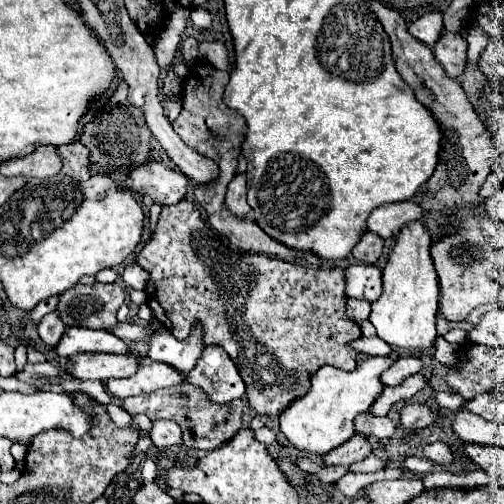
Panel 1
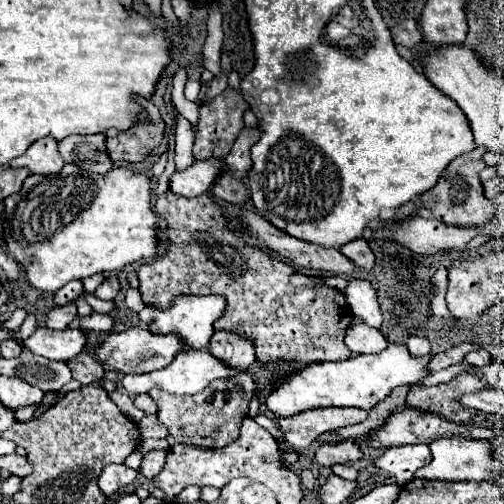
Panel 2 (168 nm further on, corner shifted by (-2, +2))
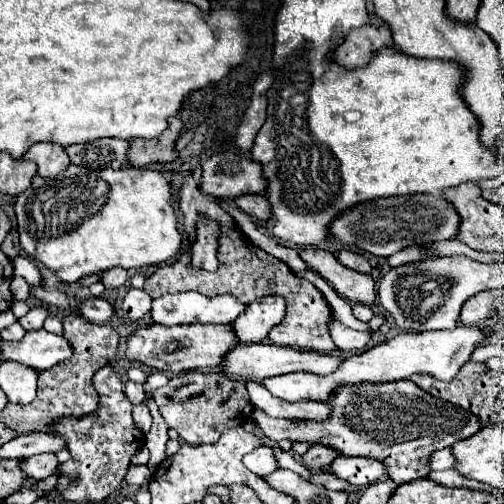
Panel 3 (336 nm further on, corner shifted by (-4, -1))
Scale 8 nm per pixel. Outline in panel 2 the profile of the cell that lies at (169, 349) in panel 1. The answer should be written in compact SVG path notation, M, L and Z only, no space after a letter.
M178 295L168 309L144 307L140 319L148 325L150 331L180 331L184 339L188 339L190 349L204 349L214 335L214 321L224 315L224 297L222 295Z

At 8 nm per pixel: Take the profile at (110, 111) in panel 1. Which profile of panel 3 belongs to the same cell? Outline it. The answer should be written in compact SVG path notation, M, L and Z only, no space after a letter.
M168 118L168 128L156 140L132 140L128 150L130 166L146 166L152 162L170 162L178 154L174 152L174 142L182 132L182 122L178 118Z

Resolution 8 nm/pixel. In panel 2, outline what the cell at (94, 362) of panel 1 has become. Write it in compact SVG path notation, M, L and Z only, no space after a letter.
M130 327L122 333L112 333L96 351L98 359L106 365L112 367L114 371L120 373L148 373L154 369L162 369L168 367L174 359L176 353L184 351L186 345L182 341L182 337L178 333L152 333L148 329L140 329L140 327Z

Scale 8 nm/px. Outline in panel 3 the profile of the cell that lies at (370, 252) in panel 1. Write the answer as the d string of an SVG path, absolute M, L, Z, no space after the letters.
M340 248L340 250L336 252L336 258L338 258L344 266L348 266L348 268L352 268L352 270L356 270L356 272L370 274L370 262L368 262L362 254L358 254L358 252Z

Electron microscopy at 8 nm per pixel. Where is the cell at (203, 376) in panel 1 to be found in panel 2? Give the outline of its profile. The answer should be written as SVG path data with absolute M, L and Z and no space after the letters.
M216 329L208 349L212 349L212 355L216 355L218 359L232 363L232 367L240 367L240 371L246 371L256 359L254 341L244 335L238 335L236 331Z

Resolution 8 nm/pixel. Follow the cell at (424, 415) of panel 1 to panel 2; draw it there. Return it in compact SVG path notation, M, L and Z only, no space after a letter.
M464 373L454 377L450 383L440 383L432 387L414 383L410 385L406 401L412 407L430 409L432 413L438 413L456 423L470 423L476 415L480 415L480 411L464 407L460 403L460 397L484 389L492 389L492 385L486 379L482 379L478 373Z

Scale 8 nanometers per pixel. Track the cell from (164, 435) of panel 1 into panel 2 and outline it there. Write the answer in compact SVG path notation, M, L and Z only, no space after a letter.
M140 393L140 395L134 395L134 405L138 407L138 409L142 409L146 415L154 415L156 413L156 403L154 403L154 399L148 395L148 393Z

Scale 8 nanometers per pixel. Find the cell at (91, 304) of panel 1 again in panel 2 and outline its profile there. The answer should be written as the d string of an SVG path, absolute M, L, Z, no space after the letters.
M112 273L112 275L108 275L106 277L106 281L96 289L96 297L100 297L100 299L114 299L116 295L118 295L118 291L120 291L120 283L118 283L118 277Z

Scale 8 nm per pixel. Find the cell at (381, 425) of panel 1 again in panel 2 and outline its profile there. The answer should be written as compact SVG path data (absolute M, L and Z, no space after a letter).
M318 407L292 417L276 417L276 423L290 447L298 451L306 449L322 433L360 423L366 417L368 411L356 407Z

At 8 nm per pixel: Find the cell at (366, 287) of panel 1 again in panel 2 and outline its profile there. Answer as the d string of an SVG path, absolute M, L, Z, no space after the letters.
M364 279L350 281L344 291L344 297L350 305L352 315L360 315L368 325L376 329L382 325L382 311L380 311L378 295L374 287L370 285L370 281L364 281Z

